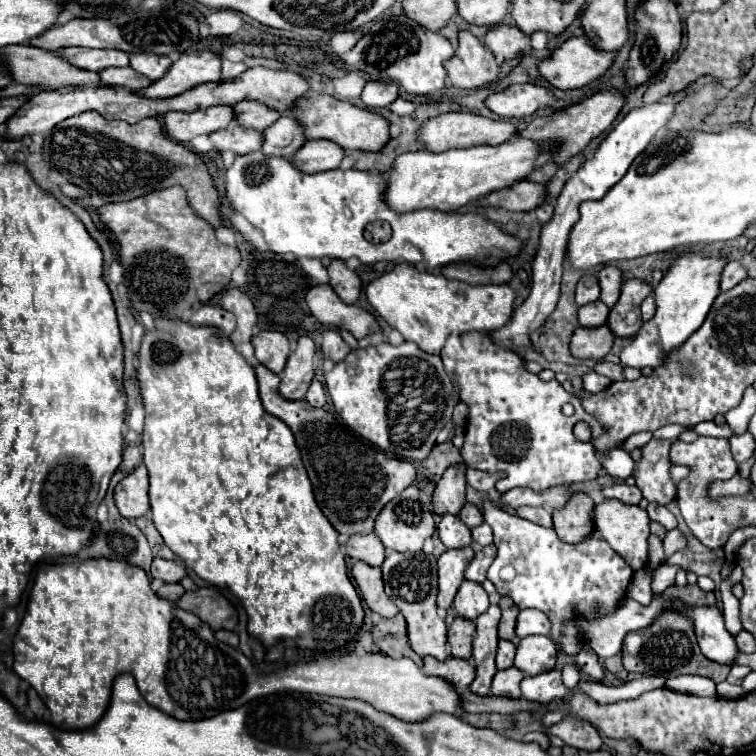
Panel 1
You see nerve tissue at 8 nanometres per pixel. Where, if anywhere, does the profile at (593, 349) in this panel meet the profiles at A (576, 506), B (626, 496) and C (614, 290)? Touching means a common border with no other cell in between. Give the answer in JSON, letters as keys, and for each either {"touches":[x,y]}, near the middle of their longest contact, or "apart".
{"A":"apart","B":"apart","C":"apart"}

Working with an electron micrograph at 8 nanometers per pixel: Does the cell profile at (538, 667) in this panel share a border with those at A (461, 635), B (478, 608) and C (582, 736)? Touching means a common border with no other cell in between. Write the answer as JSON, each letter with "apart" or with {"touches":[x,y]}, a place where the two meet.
{"A":"apart","B":"apart","C":"apart"}

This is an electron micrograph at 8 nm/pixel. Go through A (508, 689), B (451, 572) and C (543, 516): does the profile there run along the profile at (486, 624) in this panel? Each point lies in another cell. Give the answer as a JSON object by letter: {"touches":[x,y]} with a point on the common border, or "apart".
{"A":{"touches":[491,682]},"B":"apart","C":"apart"}

